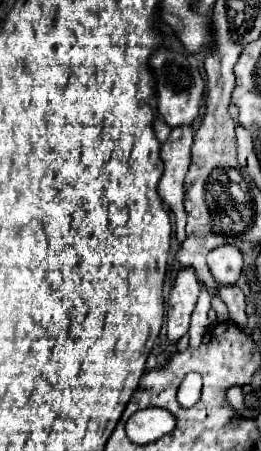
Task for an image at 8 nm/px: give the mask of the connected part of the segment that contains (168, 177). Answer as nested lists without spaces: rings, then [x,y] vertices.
[[[191,126],[175,128],[169,140],[161,146],[161,160],[165,162],[163,178],[159,180],[159,196],[167,206],[171,206],[175,219],[175,236],[179,243],[186,238],[187,213],[183,210],[185,198],[185,176],[191,166]]]

